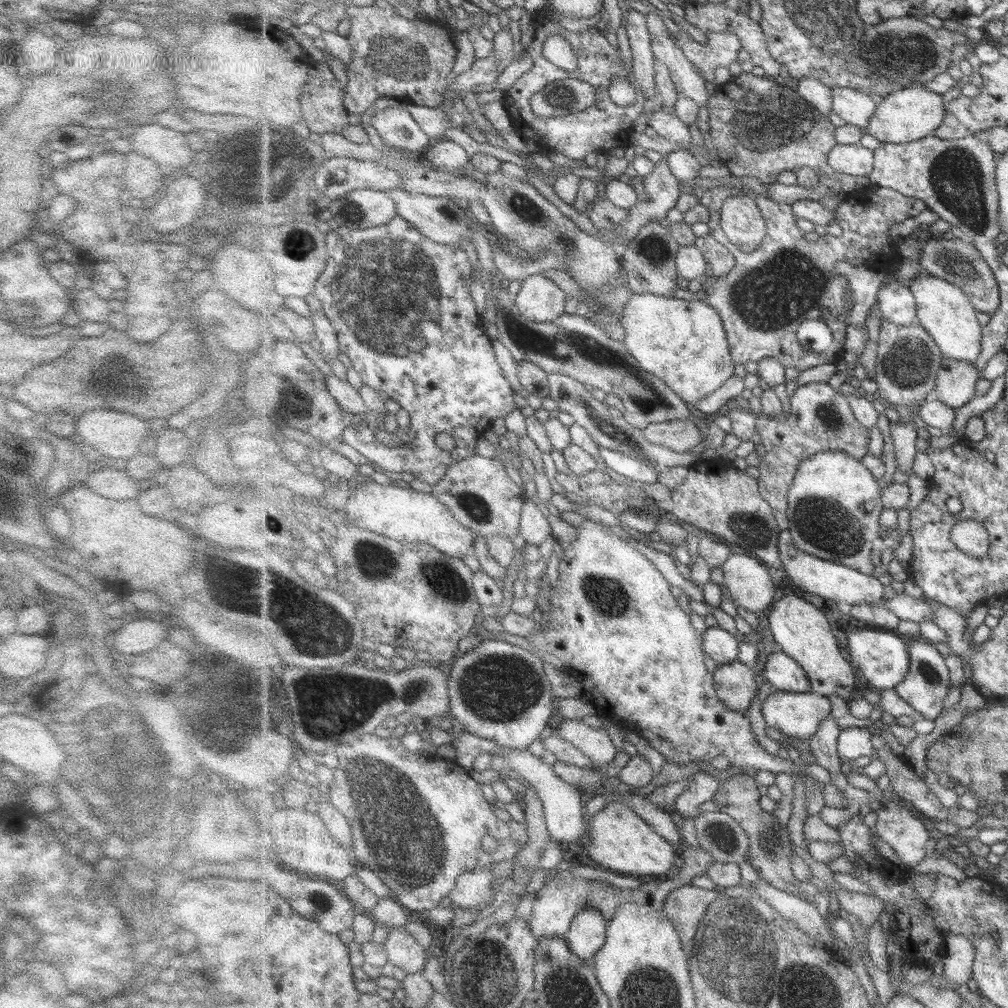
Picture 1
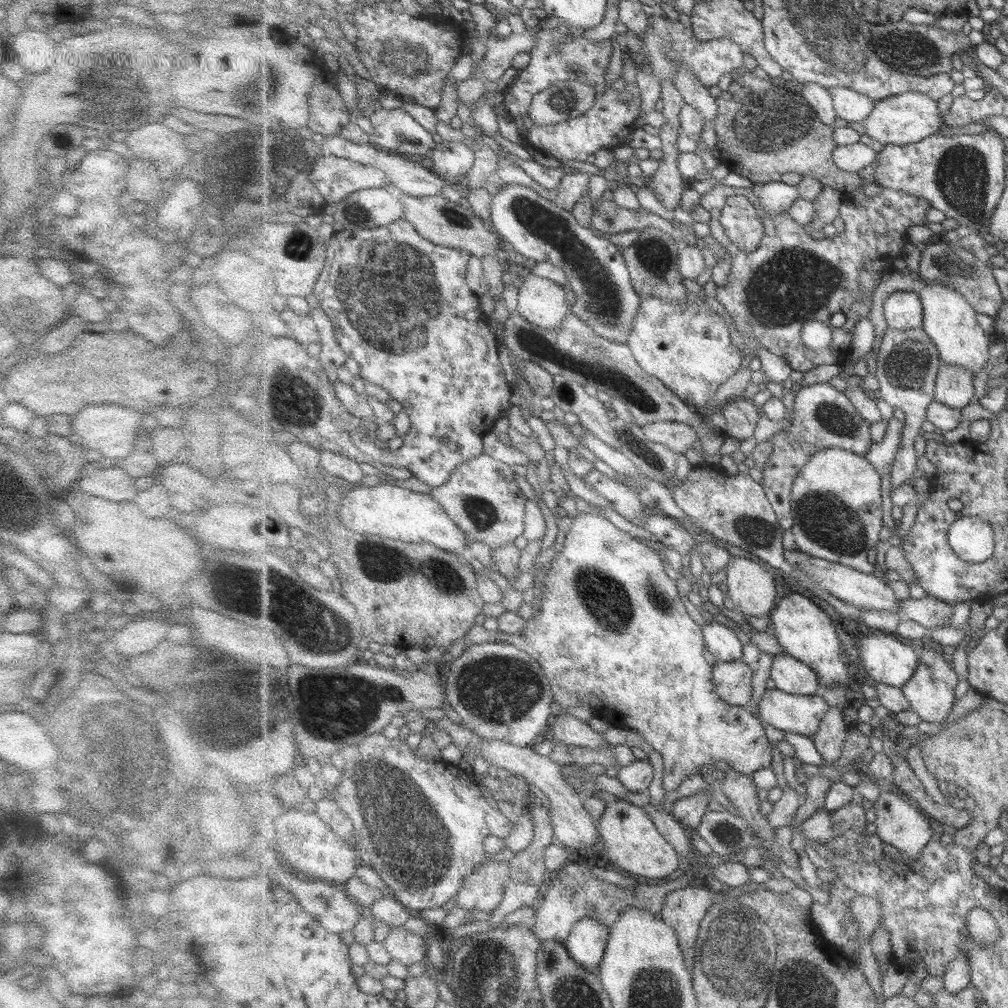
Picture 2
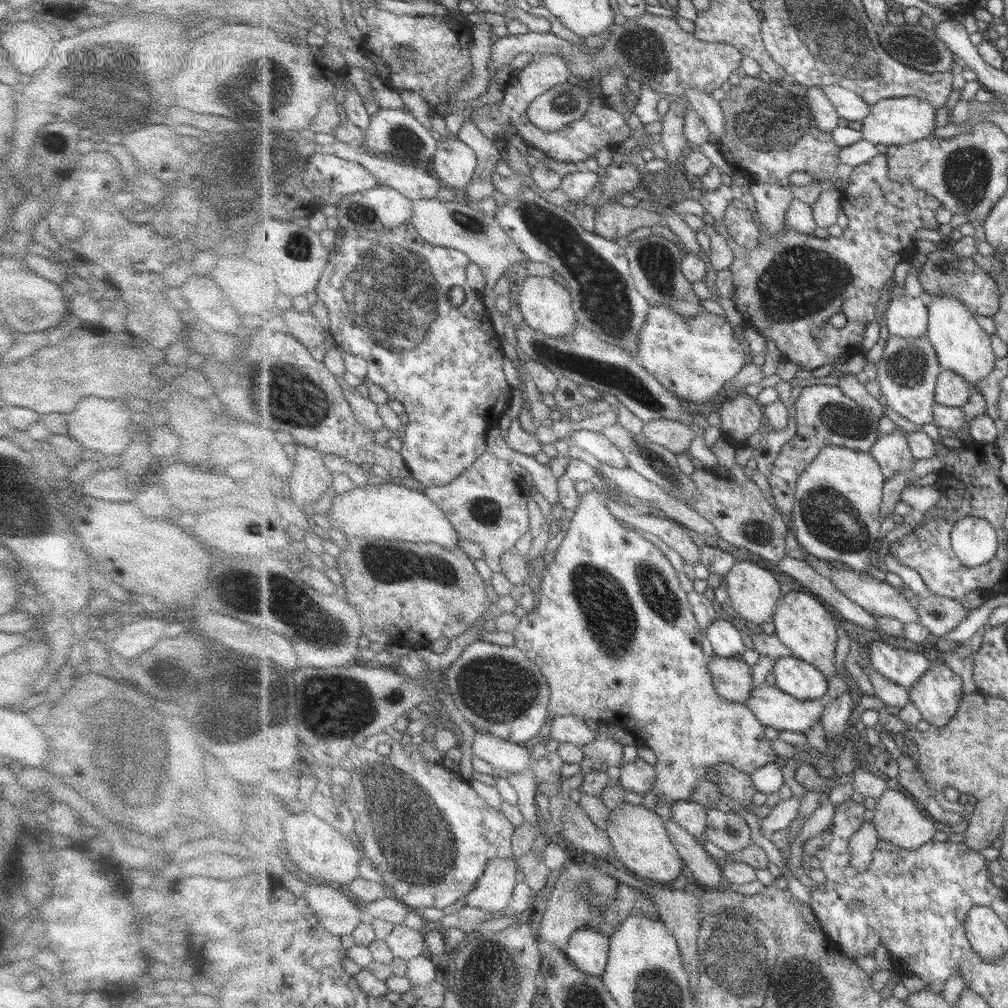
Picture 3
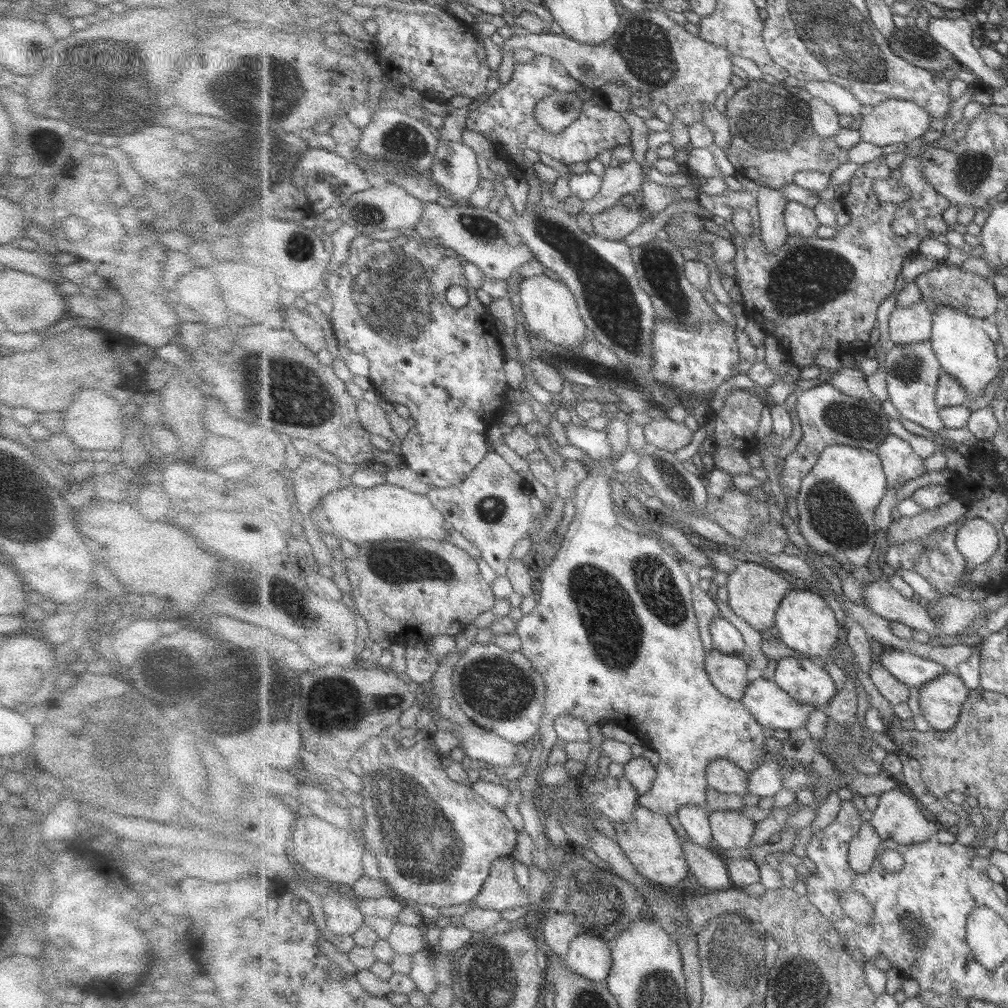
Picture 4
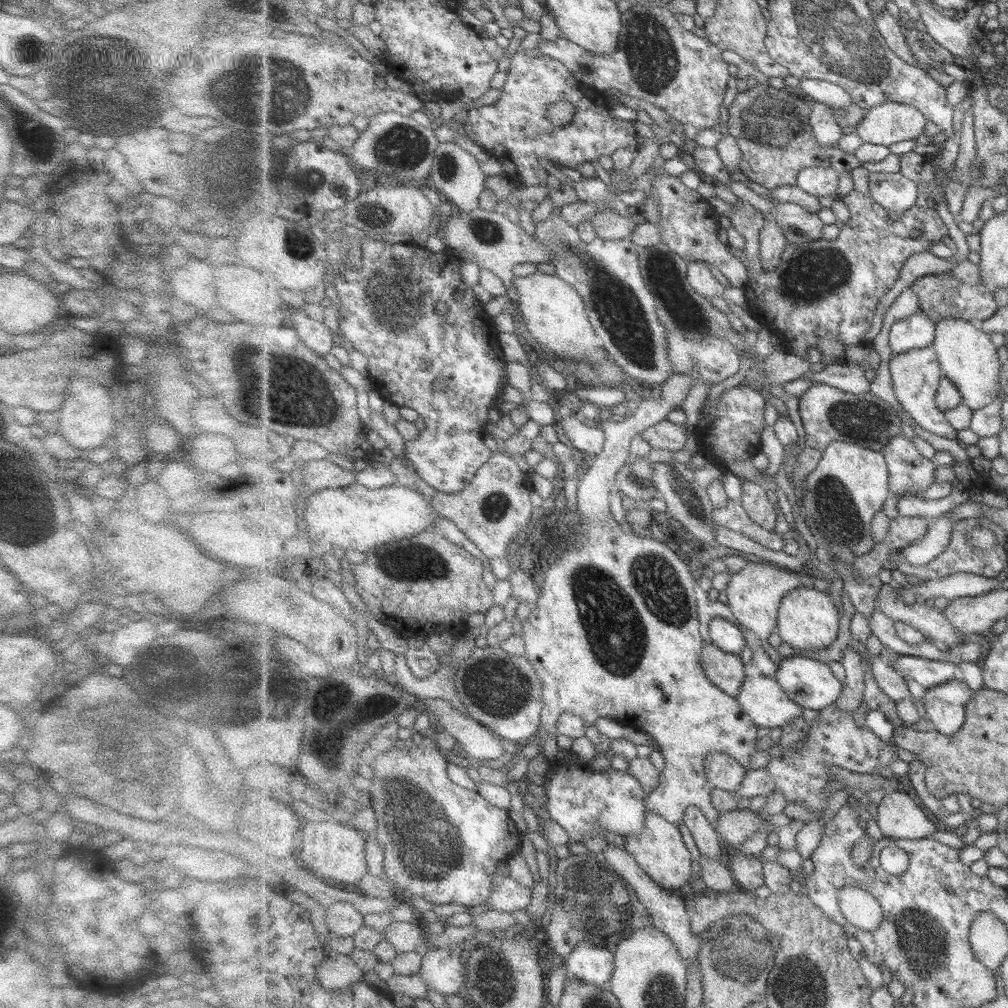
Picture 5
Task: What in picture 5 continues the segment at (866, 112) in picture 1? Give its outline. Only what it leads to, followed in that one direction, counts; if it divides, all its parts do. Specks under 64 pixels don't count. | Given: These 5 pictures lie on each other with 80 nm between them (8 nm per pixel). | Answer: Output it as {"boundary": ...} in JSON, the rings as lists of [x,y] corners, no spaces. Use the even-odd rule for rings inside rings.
{"boundary":[[[804,78],[800,80],[797,91],[811,102],[817,101],[830,107],[847,108],[853,104],[845,88],[826,80]]]}

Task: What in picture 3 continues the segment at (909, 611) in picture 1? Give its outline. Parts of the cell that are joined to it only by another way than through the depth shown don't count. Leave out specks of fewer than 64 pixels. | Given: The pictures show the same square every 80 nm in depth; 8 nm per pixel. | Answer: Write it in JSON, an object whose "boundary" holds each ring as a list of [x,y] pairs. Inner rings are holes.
{"boundary":[[[935,593],[922,597],[917,603],[920,624],[938,638],[951,634],[972,611],[960,599],[947,598]]]}

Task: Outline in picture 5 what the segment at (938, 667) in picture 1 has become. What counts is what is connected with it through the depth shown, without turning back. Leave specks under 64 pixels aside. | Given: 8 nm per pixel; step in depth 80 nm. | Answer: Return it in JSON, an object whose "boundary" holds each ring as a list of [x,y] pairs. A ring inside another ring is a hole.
{"boundary":[[[960,680],[930,688],[922,700],[933,728],[946,736],[959,733],[965,725],[968,702],[974,693],[972,687]]]}

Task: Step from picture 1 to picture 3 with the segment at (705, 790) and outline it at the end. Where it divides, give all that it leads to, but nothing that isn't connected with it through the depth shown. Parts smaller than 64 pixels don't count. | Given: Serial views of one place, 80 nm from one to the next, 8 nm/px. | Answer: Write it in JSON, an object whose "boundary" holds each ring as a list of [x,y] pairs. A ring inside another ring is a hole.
{"boundary":[[[680,801],[671,806],[673,820],[689,834],[702,841],[707,838],[708,808],[697,802]]]}

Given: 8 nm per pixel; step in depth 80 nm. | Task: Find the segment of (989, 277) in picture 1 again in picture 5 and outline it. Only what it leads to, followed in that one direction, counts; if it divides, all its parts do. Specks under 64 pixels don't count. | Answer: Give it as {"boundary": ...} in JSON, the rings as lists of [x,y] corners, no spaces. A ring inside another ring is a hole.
{"boundary":[[[953,272],[941,275],[930,275],[919,278],[910,287],[919,299],[920,310],[929,315],[933,323],[941,323],[945,319],[962,319],[963,321],[979,324],[991,319],[998,312],[997,302],[993,298],[993,293],[980,283],[969,286],[961,283],[957,277],[953,277]]]}

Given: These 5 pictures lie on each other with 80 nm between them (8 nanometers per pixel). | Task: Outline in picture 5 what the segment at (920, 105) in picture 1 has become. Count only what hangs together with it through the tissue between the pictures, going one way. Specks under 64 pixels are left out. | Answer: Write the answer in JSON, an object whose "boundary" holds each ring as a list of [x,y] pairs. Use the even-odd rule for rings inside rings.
{"boundary":[[[889,101],[868,109],[854,130],[865,143],[891,146],[903,140],[915,141],[927,122],[929,119],[914,106]]]}

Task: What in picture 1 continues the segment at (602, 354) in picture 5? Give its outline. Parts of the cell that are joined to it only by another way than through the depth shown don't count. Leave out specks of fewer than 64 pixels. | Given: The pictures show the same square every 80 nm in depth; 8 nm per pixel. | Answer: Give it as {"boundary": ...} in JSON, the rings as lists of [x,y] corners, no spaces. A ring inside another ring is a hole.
{"boundary":[[[537,274],[521,282],[521,285],[514,300],[521,315],[525,316],[528,320],[537,323],[551,323],[558,321],[561,316],[566,314],[566,294],[552,279],[549,279],[542,274]]]}

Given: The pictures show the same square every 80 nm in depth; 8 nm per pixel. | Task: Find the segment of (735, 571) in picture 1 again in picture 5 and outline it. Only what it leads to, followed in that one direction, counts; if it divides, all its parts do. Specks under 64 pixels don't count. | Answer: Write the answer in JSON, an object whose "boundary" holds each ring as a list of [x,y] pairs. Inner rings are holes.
{"boundary":[[[750,562],[743,570],[732,573],[728,589],[728,607],[734,612],[739,624],[754,632],[760,639],[762,647],[769,652],[769,636],[778,630],[781,606],[785,595],[791,590],[803,586],[821,587],[824,581],[811,574],[790,571],[775,565]]]}

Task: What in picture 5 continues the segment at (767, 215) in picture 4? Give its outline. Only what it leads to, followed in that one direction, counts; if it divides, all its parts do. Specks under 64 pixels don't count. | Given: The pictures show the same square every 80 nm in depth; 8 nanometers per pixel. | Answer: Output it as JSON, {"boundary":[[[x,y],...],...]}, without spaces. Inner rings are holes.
{"boundary":[[[765,216],[765,223],[760,234],[761,261],[767,271],[775,271],[785,255],[788,246],[783,229],[774,218]]]}

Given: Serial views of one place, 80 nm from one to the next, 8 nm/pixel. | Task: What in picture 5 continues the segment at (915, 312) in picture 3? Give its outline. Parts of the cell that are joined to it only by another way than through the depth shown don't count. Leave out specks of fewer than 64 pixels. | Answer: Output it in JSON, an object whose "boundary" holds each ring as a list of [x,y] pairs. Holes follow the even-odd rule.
{"boundary":[[[921,310],[905,320],[895,322],[891,328],[889,340],[891,357],[932,346],[936,338],[936,329],[937,326],[933,320]]]}

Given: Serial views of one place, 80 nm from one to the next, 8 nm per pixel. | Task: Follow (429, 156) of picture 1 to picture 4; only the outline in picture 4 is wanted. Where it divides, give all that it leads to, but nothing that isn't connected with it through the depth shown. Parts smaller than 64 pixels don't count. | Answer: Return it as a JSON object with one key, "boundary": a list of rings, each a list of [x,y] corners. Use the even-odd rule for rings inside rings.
{"boundary":[[[439,139],[431,179],[448,194],[453,203],[471,206],[473,193],[483,181],[479,174],[476,150],[461,142]]]}

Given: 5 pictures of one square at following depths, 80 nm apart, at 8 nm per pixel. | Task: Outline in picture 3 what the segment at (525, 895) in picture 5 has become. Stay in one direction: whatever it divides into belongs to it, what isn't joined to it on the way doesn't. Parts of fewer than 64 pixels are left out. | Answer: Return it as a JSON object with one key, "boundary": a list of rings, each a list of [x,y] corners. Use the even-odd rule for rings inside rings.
{"boundary":[[[494,858],[488,862],[484,876],[463,901],[473,908],[496,914],[513,900],[517,886],[518,866],[515,858]]]}

